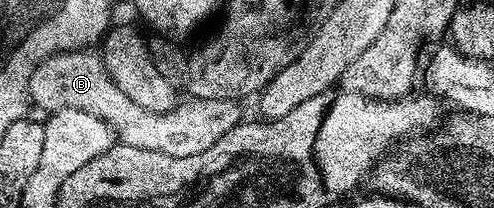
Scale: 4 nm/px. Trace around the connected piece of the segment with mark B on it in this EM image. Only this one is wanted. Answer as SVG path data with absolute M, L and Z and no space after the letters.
M91 48L86 50L67 50L64 54L49 56L33 72L33 76L29 80L29 92L31 93L32 103L36 107L39 105L41 109L47 110L46 112L65 109L87 112L89 116L95 116L97 120L105 123L108 129L111 130L112 135L122 145L164 154L169 158L198 160L210 154L211 149L234 126L238 126L241 121L239 110L235 107L238 105L231 100L205 100L201 98L198 100L187 100L184 106L183 103L176 105L175 109L171 110L168 114L145 112L145 108L137 108L137 104L133 104L133 100L129 100L129 96L125 96L125 92L121 92L121 88L117 88L117 84L113 84L113 80L105 68L102 57Z

